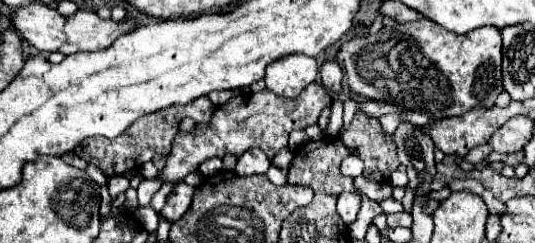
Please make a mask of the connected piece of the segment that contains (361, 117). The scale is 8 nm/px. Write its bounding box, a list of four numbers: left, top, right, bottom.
[339,110,397,182]

